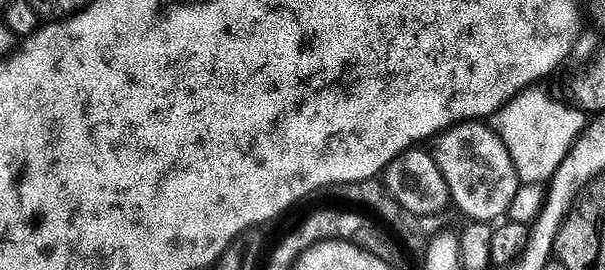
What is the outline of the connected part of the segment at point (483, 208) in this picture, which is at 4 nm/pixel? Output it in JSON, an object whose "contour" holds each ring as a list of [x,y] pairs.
{"contour":[[[474,120],[450,126],[434,139],[431,153],[439,170],[443,172],[444,179],[447,180],[452,205],[458,206],[472,223],[497,224],[508,215],[512,201],[515,200],[521,187],[521,181],[506,145],[490,125]]]}

